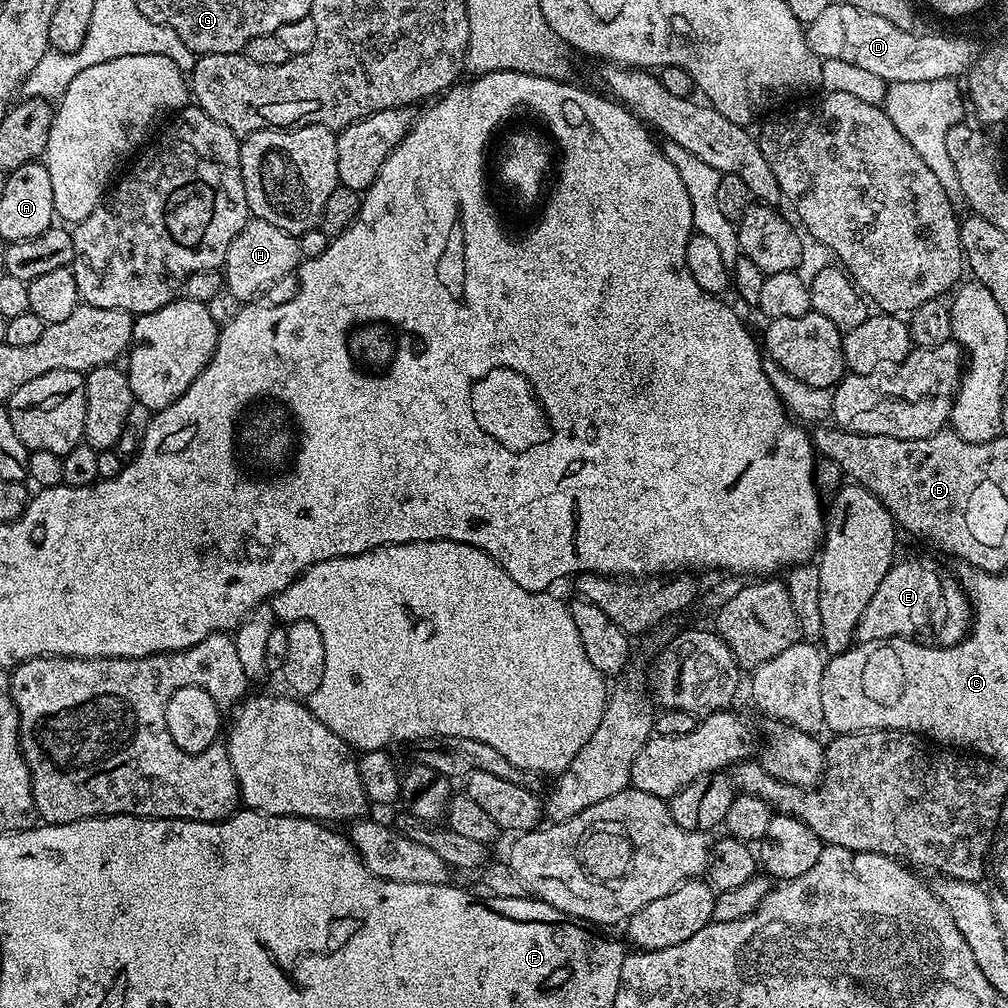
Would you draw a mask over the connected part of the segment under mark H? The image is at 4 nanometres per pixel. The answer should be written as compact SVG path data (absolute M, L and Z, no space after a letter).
M249 219L248 224L230 242L230 250L222 265L222 280L227 292L241 302L252 302L257 299L259 292L267 290L271 284L279 282L283 276L297 271L302 257L299 239L286 230L278 230L278 226L270 226L265 220Z

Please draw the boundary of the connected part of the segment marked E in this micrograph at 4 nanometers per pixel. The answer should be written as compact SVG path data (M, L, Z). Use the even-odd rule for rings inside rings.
M904 560L893 563L891 570L882 578L878 590L874 590L874 598L862 610L862 618L856 627L856 640L861 644L869 644L875 640L889 640L900 636L904 640L917 640L919 644L928 644L931 648L949 648L960 643L970 631L974 613L970 601L962 587L961 581L920 560Z

